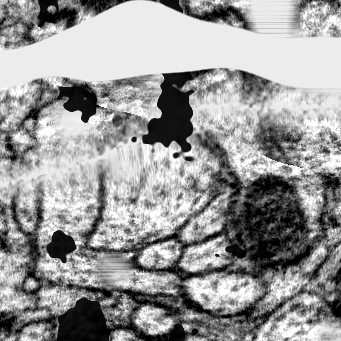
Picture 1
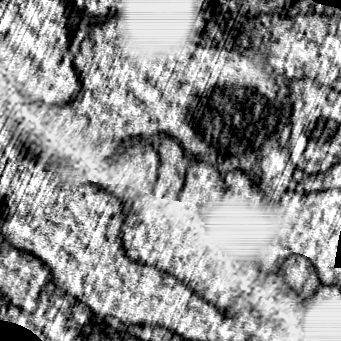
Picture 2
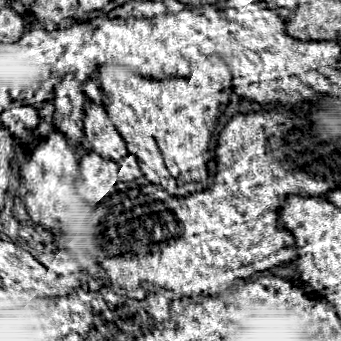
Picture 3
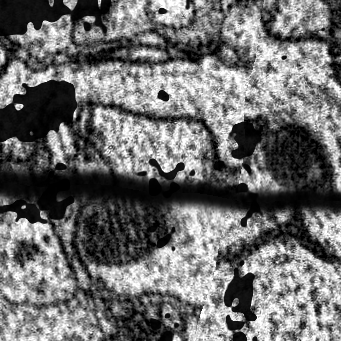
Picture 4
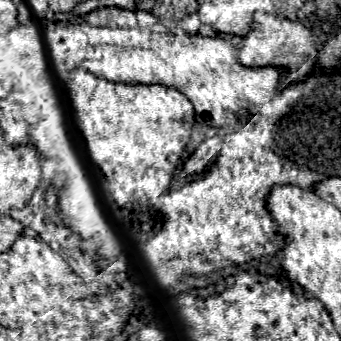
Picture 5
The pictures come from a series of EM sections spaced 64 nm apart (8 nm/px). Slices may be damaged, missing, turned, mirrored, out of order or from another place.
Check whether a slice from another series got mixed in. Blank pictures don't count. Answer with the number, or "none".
none

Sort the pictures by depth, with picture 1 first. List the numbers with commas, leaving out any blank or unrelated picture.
1, 5, 3, 4, 2

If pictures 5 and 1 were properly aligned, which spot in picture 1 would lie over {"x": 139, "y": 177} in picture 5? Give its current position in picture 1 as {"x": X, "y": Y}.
{"x": 186, "y": 184}

